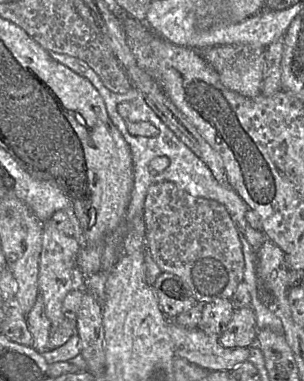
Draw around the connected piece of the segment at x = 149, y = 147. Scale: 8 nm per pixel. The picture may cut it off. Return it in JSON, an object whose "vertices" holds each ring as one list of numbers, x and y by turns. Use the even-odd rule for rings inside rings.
{"vertices":[[50,52,51,57,58,63,65,65,78,75,88,79,99,92,102,97,108,116,114,126,121,133,127,144,129,145,132,161,134,182,131,192,131,200,127,207,126,219,127,226,123,231,123,248,122,252,135,252,137,249,145,249,145,224,143,220,144,201,148,188,158,182,172,182,180,189,195,197,211,199,224,205,230,214,231,219,235,223,239,231,243,233,245,238,241,236,243,243,243,253,245,258,245,270,243,281,246,282,251,295,251,307,255,313,257,329,269,329,278,334,283,335,284,328,279,317,272,315,266,307,264,307,258,297,257,282,255,272,255,252,268,239,263,231,254,229,248,224,245,214,248,210,246,203,238,195,238,193,229,184,222,183,216,179,209,167,192,152,184,143,182,143,175,134,159,119,155,112,147,105,143,94,137,88,133,87,124,94,116,94,108,90,102,83,99,76,83,61,78,58],[129,102,132,105,130,113,123,117,119,113,118,106,121,103],[149,122,157,129,155,136,136,136,130,134,127,130,128,123],[166,156,170,160,169,166,161,173,156,174,151,167,154,158]]}

